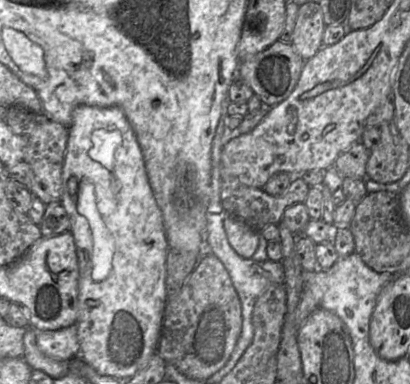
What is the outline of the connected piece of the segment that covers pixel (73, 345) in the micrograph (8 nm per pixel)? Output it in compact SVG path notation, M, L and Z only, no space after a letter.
M77 324L58 330L37 331L37 346L55 360L70 360L80 356Z

